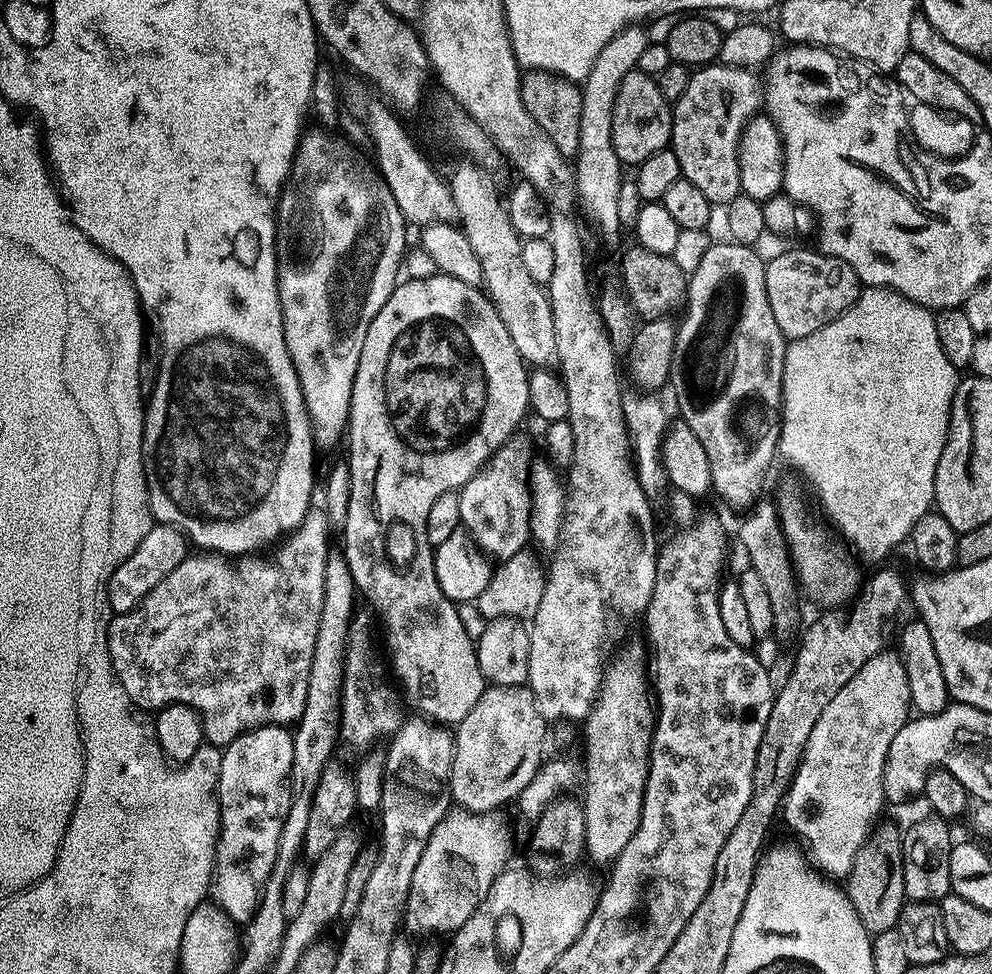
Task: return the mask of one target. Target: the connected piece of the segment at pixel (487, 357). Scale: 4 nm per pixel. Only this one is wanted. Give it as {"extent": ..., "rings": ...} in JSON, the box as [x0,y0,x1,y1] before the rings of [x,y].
{"extent":[342,274,529,726],"rings":[[[437,274],[421,280],[405,279],[397,283],[390,294],[386,306],[378,310],[374,322],[370,322],[370,330],[366,330],[366,342],[362,342],[362,354],[358,362],[358,370],[352,387],[352,401],[348,411],[348,427],[346,429],[346,444],[348,453],[346,459],[350,470],[350,500],[349,512],[342,525],[344,544],[342,551],[346,562],[349,563],[350,573],[353,575],[359,595],[368,599],[368,604],[380,615],[380,624],[384,627],[384,644],[388,647],[390,672],[396,675],[395,683],[402,693],[403,699],[413,704],[413,709],[425,714],[429,719],[446,726],[455,726],[470,714],[474,702],[484,693],[486,681],[482,670],[478,666],[476,645],[466,634],[462,626],[462,618],[458,618],[458,607],[446,594],[442,594],[442,586],[438,586],[436,577],[436,557],[433,545],[426,538],[426,518],[430,515],[430,506],[442,494],[455,492],[464,487],[474,474],[486,463],[490,457],[511,437],[529,415],[528,407],[528,377],[529,369],[523,358],[518,354],[514,342],[510,342],[510,334],[502,322],[502,318],[495,305],[480,288],[470,286],[466,282],[458,282],[458,278],[450,278]]]}

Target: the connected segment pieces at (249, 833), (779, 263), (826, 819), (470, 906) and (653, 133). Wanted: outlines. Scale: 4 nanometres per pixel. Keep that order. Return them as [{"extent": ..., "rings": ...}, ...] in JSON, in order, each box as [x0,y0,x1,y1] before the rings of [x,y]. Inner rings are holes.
[{"extent":[214,726,293,926],"rings":[[[284,726],[255,728],[250,735],[239,736],[227,744],[220,758],[220,841],[216,844],[214,900],[221,906],[227,906],[230,918],[240,926],[251,922],[264,884],[270,878],[271,871],[278,867],[276,855],[280,852],[280,835],[284,832],[284,823],[292,816],[292,739],[293,733]]]},{"extent":[764,250,862,341],"rings":[[[819,250],[784,252],[767,261],[764,273],[766,298],[770,298],[774,322],[778,322],[778,330],[789,341],[806,338],[806,334],[814,334],[814,330],[822,330],[822,326],[834,322],[862,291],[860,279],[849,264]]]},{"extent":[782,650,912,878],"rings":[[[882,650],[870,658],[870,662],[830,698],[826,710],[822,710],[822,718],[818,718],[814,730],[810,730],[804,759],[782,803],[783,820],[785,818],[808,843],[807,851],[815,867],[830,878],[847,877],[860,844],[851,844],[852,808],[847,798],[828,796],[828,792],[872,792],[872,797],[864,804],[864,816],[875,821],[880,807],[886,804],[882,786],[886,750],[890,750],[894,734],[898,734],[910,718],[912,699],[906,666],[899,651],[888,651]],[[836,856],[844,856],[844,860],[836,860]]]},{"extent":[406,807,512,933],"rings":[[[453,807],[434,826],[434,834],[430,834],[430,842],[426,842],[426,850],[422,850],[422,858],[418,858],[418,866],[414,866],[414,878],[410,878],[410,890],[406,899],[406,920],[424,932],[455,933],[478,910],[482,898],[490,890],[490,886],[504,871],[512,856],[512,832],[504,820],[492,812],[472,812],[469,808]]]},{"extent":[612,70,672,166],"rings":[[[639,70],[626,74],[626,78],[622,78],[622,86],[618,86],[618,98],[614,102],[614,110],[612,111],[614,154],[618,154],[621,165],[638,166],[642,162],[646,162],[646,158],[665,151],[669,147],[671,139],[672,104],[663,96],[657,81]]]}]

